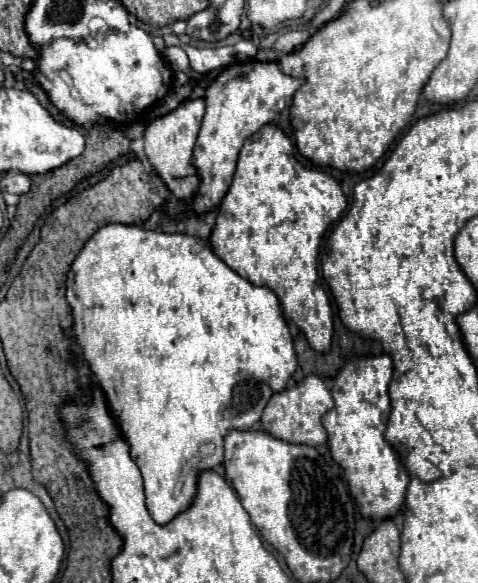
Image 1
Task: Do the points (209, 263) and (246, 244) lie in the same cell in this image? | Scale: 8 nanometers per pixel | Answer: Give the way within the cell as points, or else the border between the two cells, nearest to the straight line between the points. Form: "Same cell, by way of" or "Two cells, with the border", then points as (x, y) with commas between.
Two cells, with the border (209, 245), (211, 250), (229, 268), (237, 272), (239, 276), (249, 280), (255, 286), (264, 286), (274, 292)

